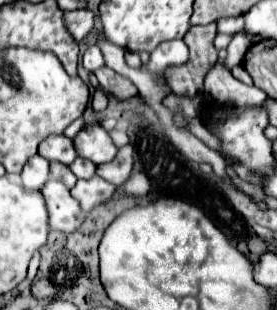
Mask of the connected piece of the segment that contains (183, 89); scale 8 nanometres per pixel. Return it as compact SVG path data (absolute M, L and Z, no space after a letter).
M207 24L207 26L191 26L183 38L183 42L189 48L189 60L181 66L169 66L165 70L165 80L171 92L179 96L197 96L203 92L203 78L205 74L217 64L217 48L213 48L213 40L217 36L217 24Z

